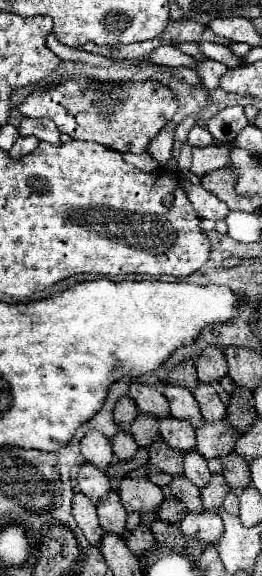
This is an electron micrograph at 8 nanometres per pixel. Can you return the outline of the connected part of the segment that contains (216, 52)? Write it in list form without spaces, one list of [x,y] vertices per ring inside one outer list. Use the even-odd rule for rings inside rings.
[[[200,41],[200,43],[196,43],[196,47],[198,47],[198,49],[200,49],[200,53],[204,53],[208,59],[220,61],[220,63],[224,63],[226,67],[230,67],[230,65],[240,65],[238,55],[232,55],[232,53],[230,53],[230,49],[228,49],[226,45]]]

